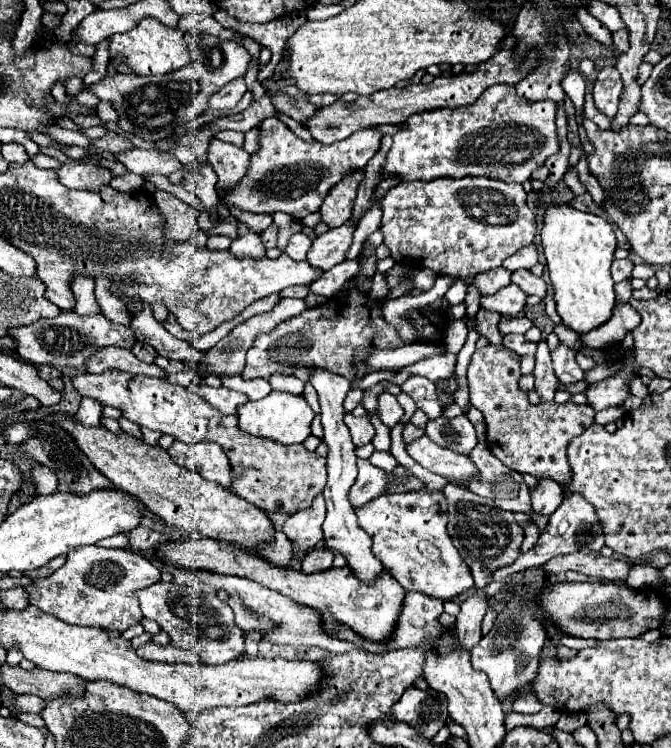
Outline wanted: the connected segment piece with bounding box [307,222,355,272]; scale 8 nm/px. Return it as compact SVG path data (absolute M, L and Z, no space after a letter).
M345 222L343 226L317 236L307 252L307 262L313 264L313 268L321 268L321 272L331 270L335 264L345 260L345 252L351 246L353 232L355 228L349 222Z

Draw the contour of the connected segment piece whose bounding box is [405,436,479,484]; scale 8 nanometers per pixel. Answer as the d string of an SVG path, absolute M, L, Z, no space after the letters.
M421 436L417 440L413 440L411 444L405 446L407 454L419 462L423 468L441 474L445 478L455 478L461 484L467 484L467 480L471 476L477 476L477 468L475 464L469 460L469 456L451 452L447 448L441 448L439 444L433 444L433 440L429 440L429 436Z

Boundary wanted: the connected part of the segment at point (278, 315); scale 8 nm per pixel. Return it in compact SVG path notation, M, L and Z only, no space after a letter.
M283 298L271 312L257 314L257 316L253 316L253 318L241 322L241 324L235 326L215 348L211 348L209 352L203 354L203 356L205 356L205 360L203 360L205 364L197 370L197 376L203 378L205 374L215 374L215 376L235 376L235 374L239 374L241 368L245 366L245 354L247 354L247 350L251 348L255 336L261 334L261 332L271 332L277 324L281 324L283 320L287 320L287 318L291 318L291 316L297 316L297 314L303 312L305 308L307 308L307 306L305 306L303 300L297 300L297 298Z

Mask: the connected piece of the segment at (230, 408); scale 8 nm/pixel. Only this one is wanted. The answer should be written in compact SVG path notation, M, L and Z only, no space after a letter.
M199 384L197 388L197 394L203 396L209 404L213 404L221 414L237 414L237 408L245 402L249 402L247 394L243 392L235 392L235 390L229 390L229 388L211 388L207 384Z

